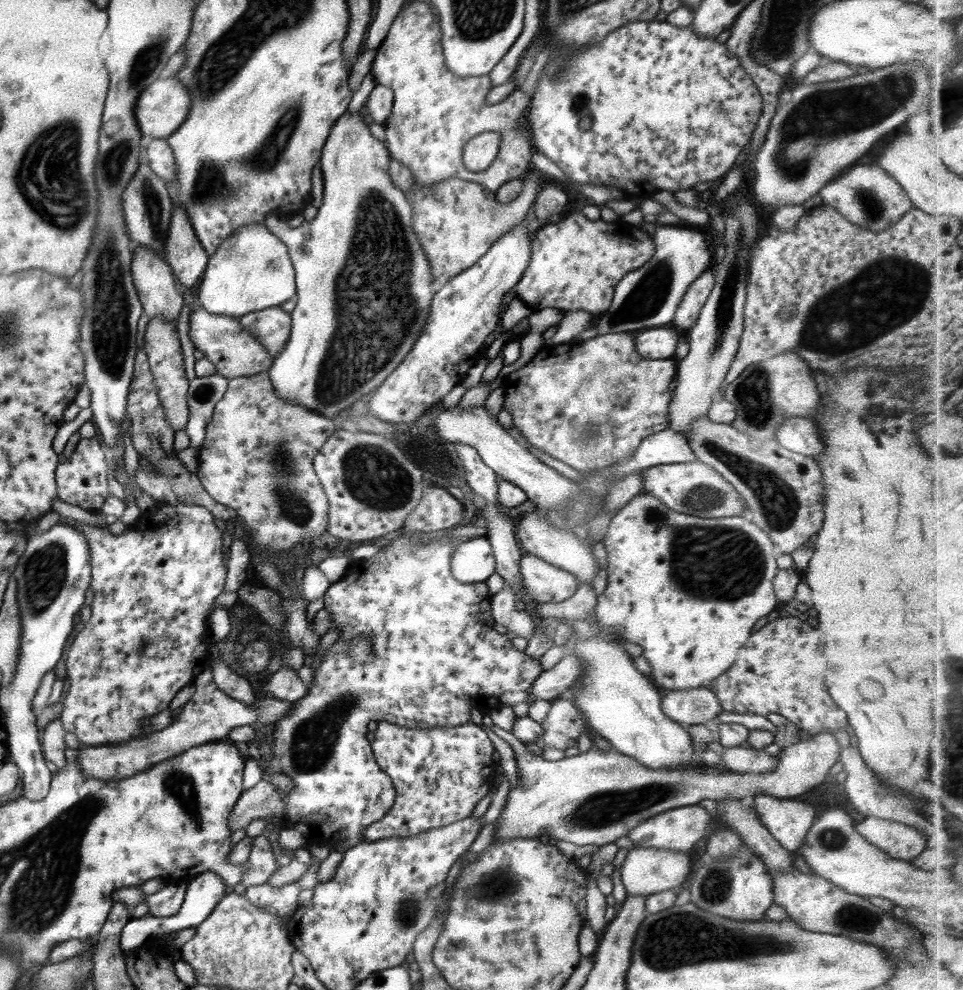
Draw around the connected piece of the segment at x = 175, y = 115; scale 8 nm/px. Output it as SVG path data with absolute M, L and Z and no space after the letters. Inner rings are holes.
M164 75L147 86L140 93L133 110L140 132L145 140L169 137L182 122L187 120L190 103L188 89L179 81L178 76Z

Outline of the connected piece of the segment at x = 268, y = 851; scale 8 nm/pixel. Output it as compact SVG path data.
M264 834L253 838L252 848L247 860L249 866L243 872L240 884L244 884L248 888L249 886L268 883L270 876L279 868L273 849L274 847Z

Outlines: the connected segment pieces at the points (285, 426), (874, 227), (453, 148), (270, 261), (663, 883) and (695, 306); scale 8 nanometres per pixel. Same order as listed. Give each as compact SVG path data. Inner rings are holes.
M268 370L258 374L231 378L228 381L226 392L222 398L215 404L212 418L206 425L206 436L203 442L201 452L198 454L199 469L196 476L199 478L206 492L217 502L233 508L237 514L246 522L248 528L252 530L253 537L250 539L247 548L251 552L251 559L258 558L261 561L267 560L267 551L275 554L280 558L284 550L294 548L296 544L303 543L309 546L312 540L318 538L328 528L329 521L329 502L321 486L321 482L313 468L313 460L319 454L320 449L324 446L326 439L336 430L330 418L321 414L316 414L313 410L308 410L305 406L300 406L297 402L291 400L282 400L277 397L276 390L269 379Z
M878 165L850 168L838 180L826 184L818 195L822 197L822 204L838 210L844 219L872 231L884 230L913 208L912 201L902 186Z
M418 10L418 14L414 14L414 18L408 18L408 20L396 18L386 38L377 48L377 54L370 70L375 86L387 86L394 93L393 109L384 124L386 139L383 143L392 159L401 162L412 171L413 180L420 187L428 187L450 178L458 178L462 181L478 183L484 189L496 193L506 182L524 175L528 170L528 163L532 156L529 139L519 130L521 114L528 107L528 96L516 88L506 100L489 105L487 92L490 92L493 87L490 77L484 75L458 78L446 66L441 36L441 28L439 22L436 22L436 18L434 18L434 12ZM483 132L498 134L501 143L499 153L492 164L487 170L478 174L466 170L463 163L463 148L473 136Z
M255 223L222 241L209 257L197 289L197 307L210 314L240 318L252 311L279 307L296 294L295 268L286 245L268 231L265 223Z
M634 847L629 849L621 864L621 880L628 895L648 896L663 890L685 885L692 875L688 854L673 850L655 849L654 847Z
M705 270L686 290L672 319L674 326L682 330L682 333L693 327L697 321L715 283L715 274L712 270Z

